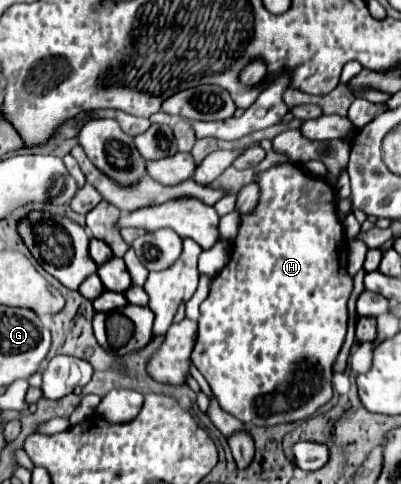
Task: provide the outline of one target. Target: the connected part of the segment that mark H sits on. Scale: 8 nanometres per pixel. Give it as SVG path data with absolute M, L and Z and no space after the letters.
M291 162L275 164L269 170L259 172L257 184L259 184L259 202L253 212L241 214L239 232L237 232L237 238L233 240L231 258L227 266L213 278L211 292L207 300L201 304L199 336L197 336L193 354L191 354L193 364L209 382L221 408L233 414L237 420L241 420L249 428L251 426L277 426L277 424L305 420L333 398L333 364L345 340L347 302L353 292L353 276L347 272L347 238L343 232L343 224L337 216L337 210L335 210L335 202L337 202L335 188L329 182L307 176L297 164L291 164Z

